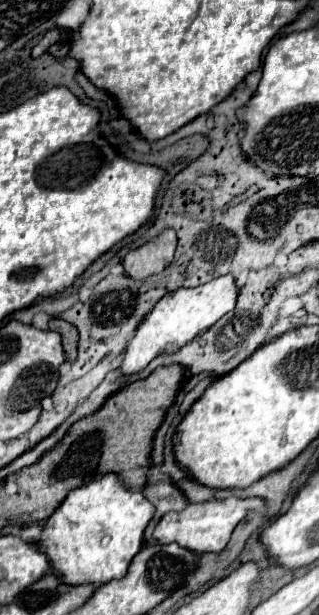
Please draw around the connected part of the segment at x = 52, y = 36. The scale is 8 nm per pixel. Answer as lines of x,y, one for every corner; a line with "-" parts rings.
54,27
49,30
45,36
38,42
38,44
32,49
31,55
33,58
37,58
46,52
50,46
57,43
61,39
59,36
59,28

